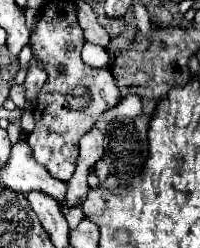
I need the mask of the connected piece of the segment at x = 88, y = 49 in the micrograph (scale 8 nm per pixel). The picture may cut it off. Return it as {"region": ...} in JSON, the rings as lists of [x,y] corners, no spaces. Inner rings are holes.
{"region":[[[89,41],[83,43],[81,55],[83,55],[83,61],[87,65],[91,65],[91,67],[107,67],[107,63],[109,63],[107,49],[105,47],[99,47],[95,43],[89,43]]]}

